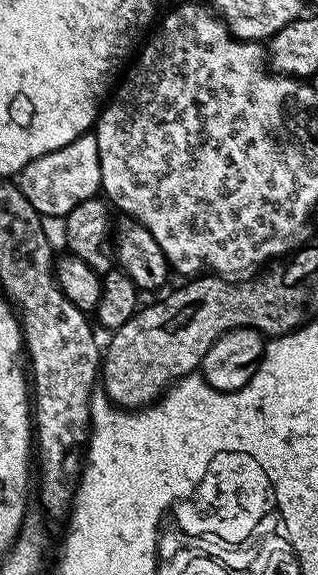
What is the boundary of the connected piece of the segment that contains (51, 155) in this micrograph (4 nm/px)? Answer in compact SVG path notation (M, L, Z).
M95 133L78 136L70 144L54 152L46 152L46 156L38 156L38 160L30 160L30 164L20 170L18 185L22 196L26 196L26 200L30 200L30 204L34 204L34 208L45 219L63 219L64 215L78 208L82 200L97 197L101 189L98 140Z

